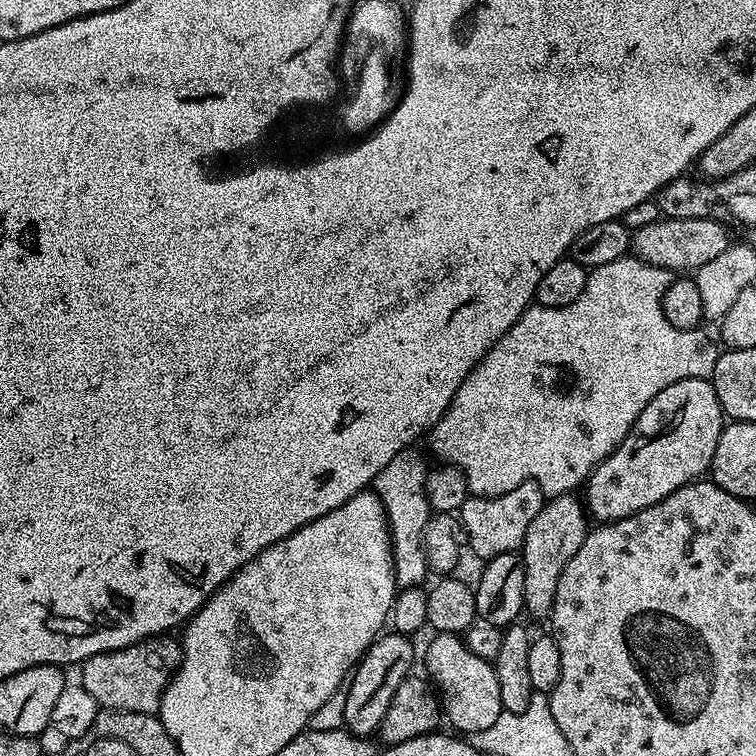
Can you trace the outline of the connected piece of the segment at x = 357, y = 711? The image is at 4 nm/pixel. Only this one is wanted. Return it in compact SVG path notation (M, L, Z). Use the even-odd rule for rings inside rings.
M395 630L385 631L376 637L364 656L351 673L346 684L346 691L342 699L346 702L344 711L344 728L354 736L372 738L377 735L382 726L382 718L386 718L386 710L390 710L390 702L398 686L413 671L412 663L417 663L418 648L412 645L413 641ZM348 688L348 693L347 692Z

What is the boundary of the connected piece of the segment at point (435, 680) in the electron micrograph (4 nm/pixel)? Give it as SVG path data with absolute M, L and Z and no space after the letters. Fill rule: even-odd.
M442 632L433 635L433 640L429 642L428 649L423 649L422 664L428 667L427 675L434 685L438 699L442 705L443 715L453 724L455 731L460 734L471 734L476 731L485 730L497 721L500 712L504 711L502 698L498 694L498 674L496 673L493 661L484 660L476 652L471 652L467 644L459 635Z

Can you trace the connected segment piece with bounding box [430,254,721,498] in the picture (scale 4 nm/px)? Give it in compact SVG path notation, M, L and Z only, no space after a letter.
M634 254L618 258L618 262L606 262L606 266L598 266L588 273L586 290L570 302L570 306L551 308L538 303L531 303L528 309L498 338L498 342L487 354L480 359L470 370L470 374L458 386L458 394L450 402L450 406L442 414L440 421L432 425L430 437L432 436L432 448L441 457L441 461L455 464L466 474L469 493L473 496L497 496L506 494L506 490L514 490L527 480L538 482L540 489L544 491L545 497L566 496L575 493L587 481L587 478L596 467L604 461L611 452L626 438L628 430L634 426L638 414L646 410L646 406L666 386L674 386L674 382L683 380L708 380L714 370L714 362L718 362L721 349L717 341L704 333L704 330L678 330L666 322L666 314L662 310L662 298L664 292L669 288L674 279L673 273L667 272L665 268L650 266L645 260L639 260Z

